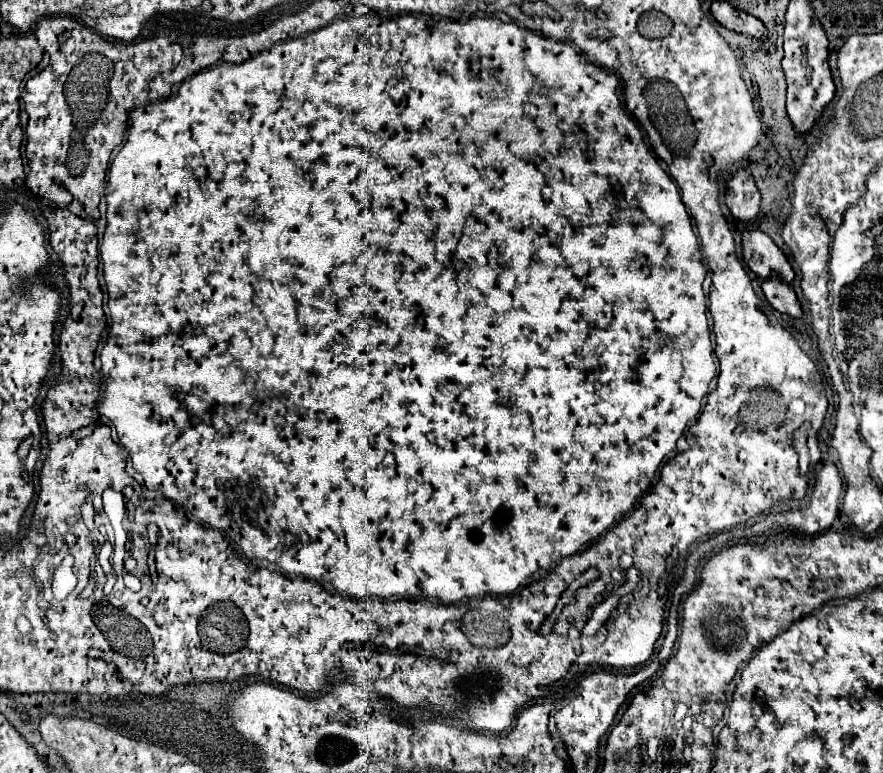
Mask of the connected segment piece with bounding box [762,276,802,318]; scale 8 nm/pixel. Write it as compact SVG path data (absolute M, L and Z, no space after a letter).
M772 276L770 280L762 282L762 290L764 296L768 298L768 302L782 314L788 314L792 318L802 318L802 308L800 302L792 290L792 286L780 282L776 276Z

